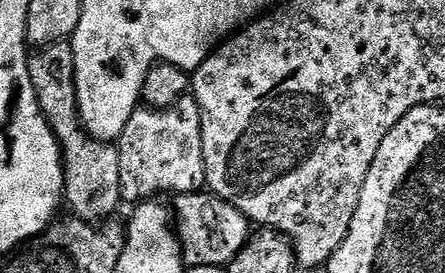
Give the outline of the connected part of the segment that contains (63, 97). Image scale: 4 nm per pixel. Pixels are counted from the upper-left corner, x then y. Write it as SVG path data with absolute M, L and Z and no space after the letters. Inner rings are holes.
M71 42L56 43L35 52L36 56L27 60L30 81L36 90L36 101L43 122L52 126L51 134L60 145L64 160L64 188L67 206L72 206L71 214L77 219L85 219L93 225L103 224L122 204L122 173L120 172L120 148L108 141L93 139L84 128L80 117L80 102L76 92L76 58Z

